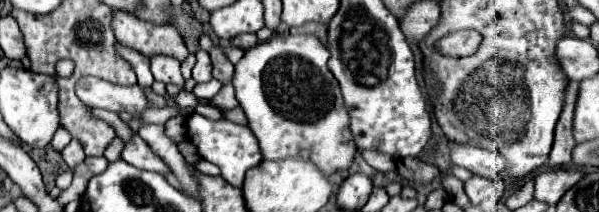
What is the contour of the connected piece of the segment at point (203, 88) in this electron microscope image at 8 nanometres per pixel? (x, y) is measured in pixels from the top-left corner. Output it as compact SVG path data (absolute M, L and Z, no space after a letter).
M211 79L211 81L207 81L207 83L197 83L195 85L195 89L193 89L193 93L197 95L197 97L201 97L201 99L213 99L219 91L221 91L221 81L217 81L217 79Z

